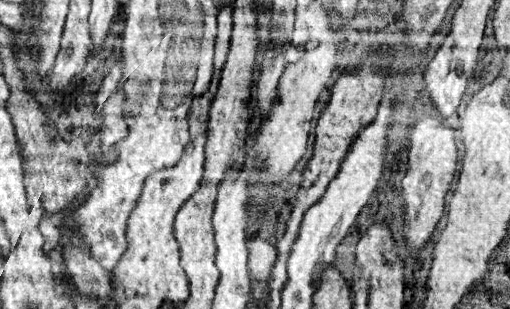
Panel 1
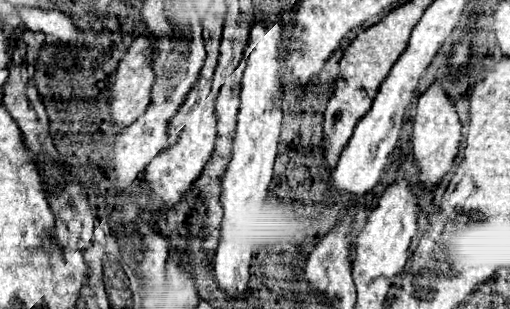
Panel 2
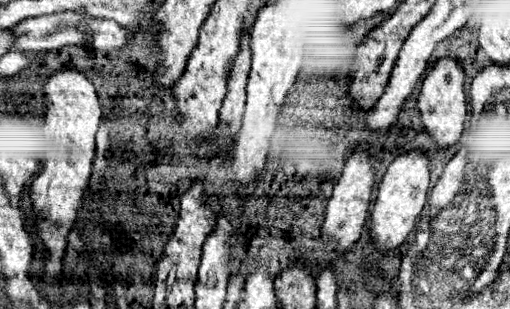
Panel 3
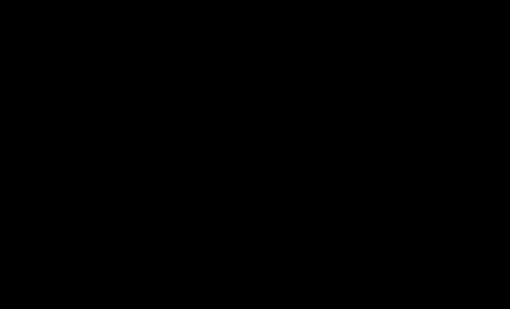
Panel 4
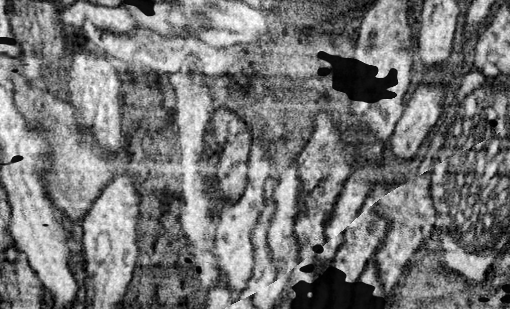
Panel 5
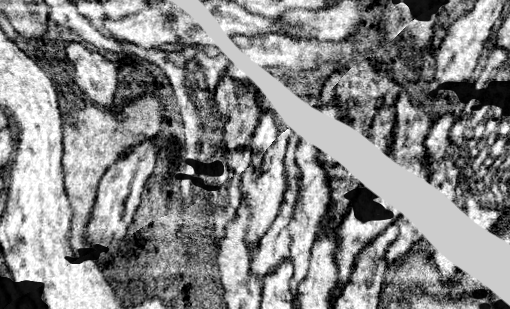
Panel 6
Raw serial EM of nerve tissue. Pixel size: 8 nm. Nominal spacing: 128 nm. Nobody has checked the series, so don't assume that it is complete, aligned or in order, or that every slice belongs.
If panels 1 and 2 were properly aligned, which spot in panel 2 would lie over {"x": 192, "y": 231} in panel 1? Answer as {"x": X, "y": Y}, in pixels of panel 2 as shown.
{"x": 196, "y": 228}

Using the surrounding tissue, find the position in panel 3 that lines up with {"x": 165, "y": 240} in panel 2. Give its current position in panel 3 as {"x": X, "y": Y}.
{"x": 157, "y": 249}

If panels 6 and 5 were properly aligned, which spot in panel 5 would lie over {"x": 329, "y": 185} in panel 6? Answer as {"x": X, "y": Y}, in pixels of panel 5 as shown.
{"x": 321, "y": 185}

